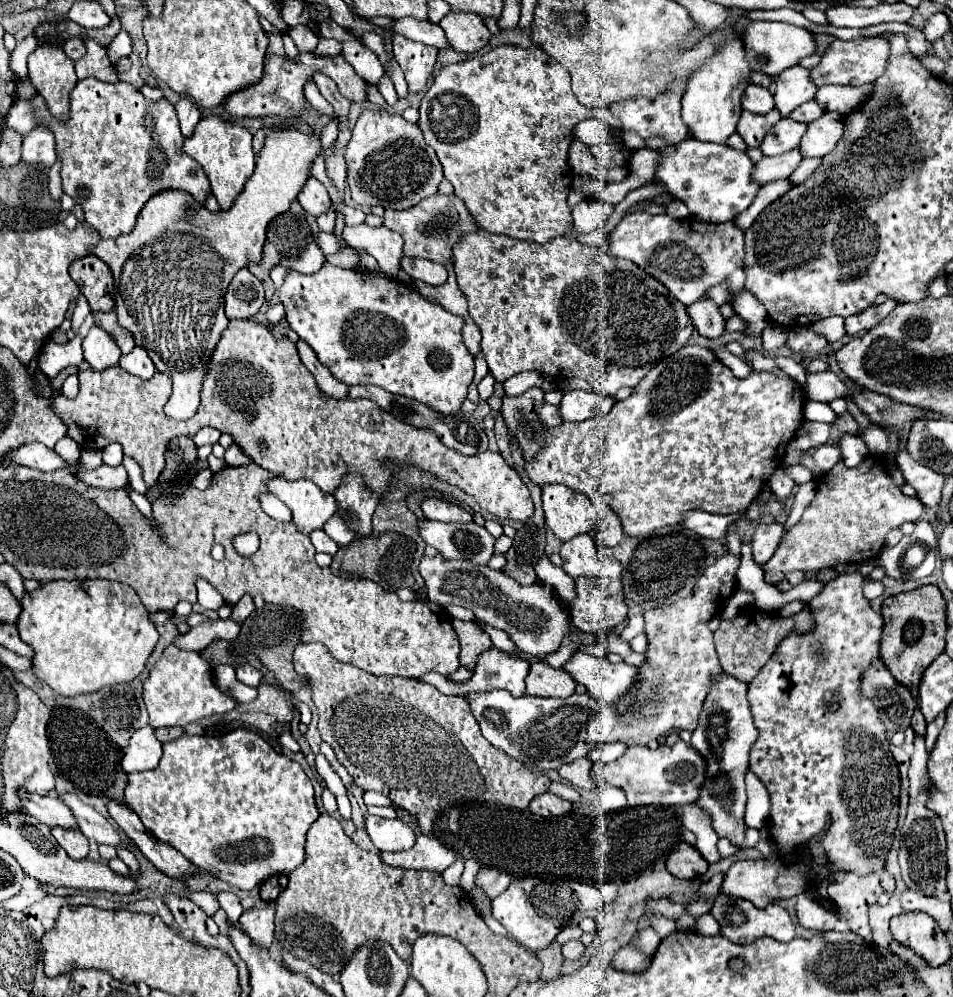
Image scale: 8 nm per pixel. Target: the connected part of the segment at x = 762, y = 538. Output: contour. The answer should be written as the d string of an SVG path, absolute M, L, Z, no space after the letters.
M757 524L757 530L753 534L753 560L763 566L777 550L779 542L781 542L781 536L783 536L785 528L783 524Z

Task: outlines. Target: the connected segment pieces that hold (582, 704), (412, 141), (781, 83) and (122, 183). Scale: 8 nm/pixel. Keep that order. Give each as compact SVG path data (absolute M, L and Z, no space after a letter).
M491 690L467 694L465 698L483 736L527 768L539 772L559 768L561 764L587 756L587 752L599 744L599 728L595 720L601 712L601 704L587 692L569 698L513 698L507 690Z
M365 108L345 146L347 184L351 198L359 206L383 206L393 210L411 208L423 198L437 194L443 168L431 146L425 144L417 124L387 110Z
M793 66L781 72L775 78L775 84L775 108L781 112L783 118L787 118L803 102L813 100L817 92L817 86L809 80L809 70L801 66Z
M85 78L71 92L67 122L59 122L45 104L43 96L35 94L31 110L37 122L55 136L55 150L61 162L61 188L83 208L85 220L101 238L129 234L145 202L165 190L183 190L205 206L211 186L201 164L185 156L182 150L185 138L171 102L147 100L127 82L109 84Z

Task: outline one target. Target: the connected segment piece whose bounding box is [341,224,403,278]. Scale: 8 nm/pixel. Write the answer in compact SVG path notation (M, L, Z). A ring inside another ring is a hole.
M367 224L361 226L345 226L341 232L343 240L349 246L355 248L365 248L377 262L381 272L385 272L387 276L395 278L397 272L401 270L401 236L397 236L397 232L389 232L387 228L369 228Z

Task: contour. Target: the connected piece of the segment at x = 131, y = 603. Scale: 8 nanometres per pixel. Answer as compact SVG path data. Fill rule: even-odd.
M53 580L41 584L37 590L27 592L21 600L23 612L17 620L17 632L23 642L27 642L35 656L31 658L31 672L47 682L61 696L91 694L105 686L131 682L137 678L147 658L151 656L159 634L137 594L121 582L109 580Z

